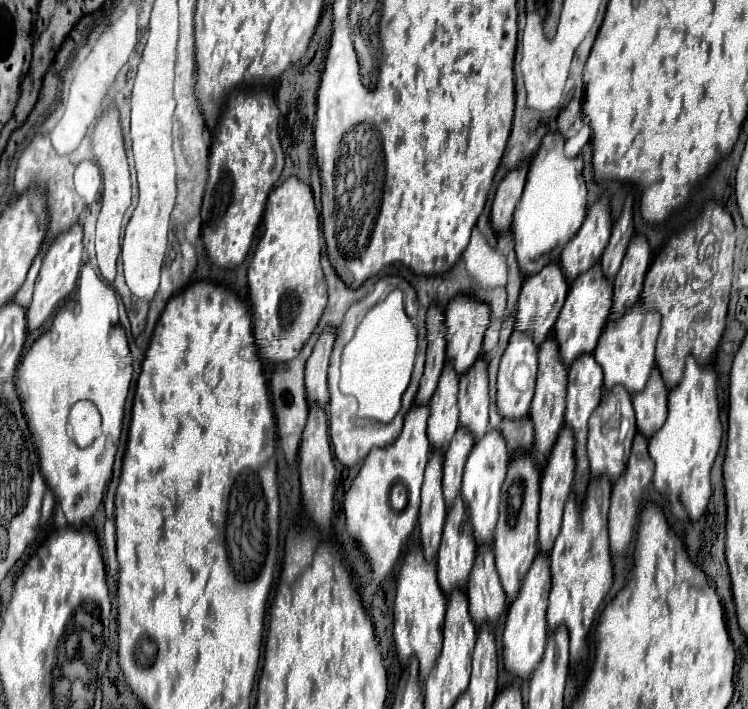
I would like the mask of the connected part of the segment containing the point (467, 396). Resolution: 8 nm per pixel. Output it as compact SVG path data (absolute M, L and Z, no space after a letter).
M479 357L477 365L459 379L459 423L479 441L489 429L487 367Z

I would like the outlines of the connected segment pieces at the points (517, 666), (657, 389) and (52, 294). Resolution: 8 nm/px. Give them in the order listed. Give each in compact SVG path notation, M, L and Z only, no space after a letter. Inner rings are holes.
M539 553L525 575L525 581L521 585L519 597L511 603L507 611L507 621L505 621L505 633L503 633L503 661L507 671L513 675L519 675L521 679L529 679L533 675L533 669L541 663L541 657L545 653L545 643L547 643L547 621L545 613L549 601L549 591L551 591L551 569L549 569L549 559L547 555Z
M653 369L647 387L633 395L633 407L637 415L637 431L647 439L661 429L667 417L667 389L659 375L659 369Z
M77 223L69 231L61 233L53 241L53 245L49 247L49 251L43 259L43 267L39 271L37 283L35 283L33 301L27 309L27 327L29 327L31 333L41 329L41 325L53 315L57 305L75 289L77 277L79 277L79 271L81 271L81 261L83 261L83 243L81 243L81 239L83 239L83 227L81 227L81 223Z

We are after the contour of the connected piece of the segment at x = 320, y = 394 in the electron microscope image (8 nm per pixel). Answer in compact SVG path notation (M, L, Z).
M323 331L309 361L305 367L305 387L307 387L307 399L309 403L317 401L319 405L329 403L329 387L327 387L327 369L329 369L329 357L335 343L333 331Z

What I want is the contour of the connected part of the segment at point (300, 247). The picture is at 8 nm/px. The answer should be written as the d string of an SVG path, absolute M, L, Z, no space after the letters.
M289 177L269 195L263 215L263 235L247 273L253 333L261 359L275 365L291 361L313 335L327 305L327 285L321 269L323 245L325 237L319 227L311 187L297 177Z

